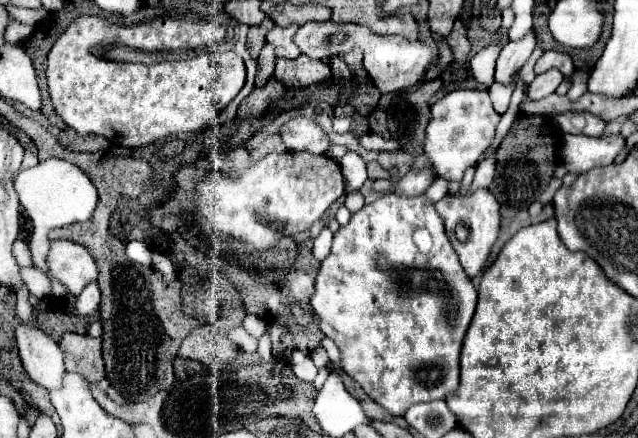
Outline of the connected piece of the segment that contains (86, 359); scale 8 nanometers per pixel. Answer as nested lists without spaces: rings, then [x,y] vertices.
[[[64,332],[60,340],[64,352],[66,370],[86,376],[90,382],[104,380],[104,360],[102,360],[102,340],[82,334]]]

